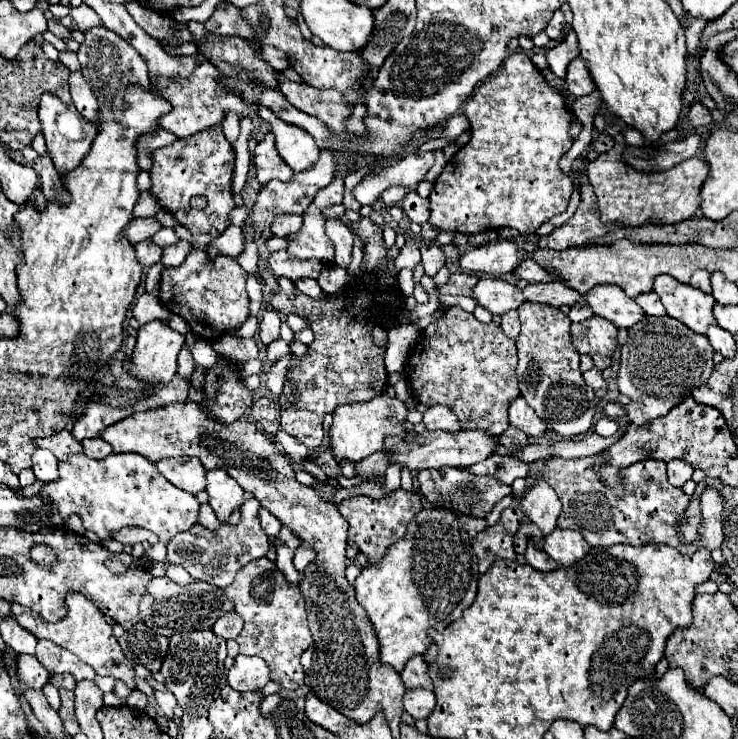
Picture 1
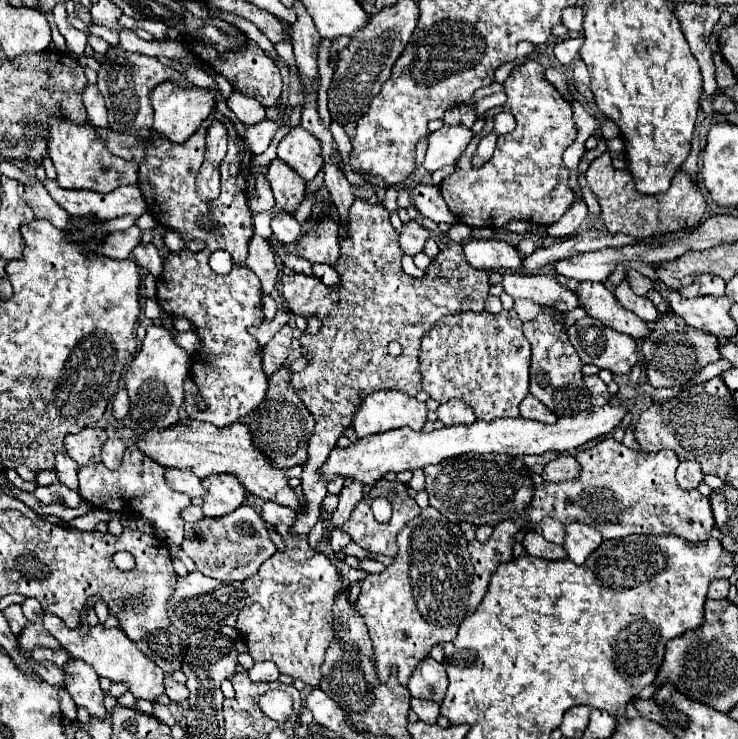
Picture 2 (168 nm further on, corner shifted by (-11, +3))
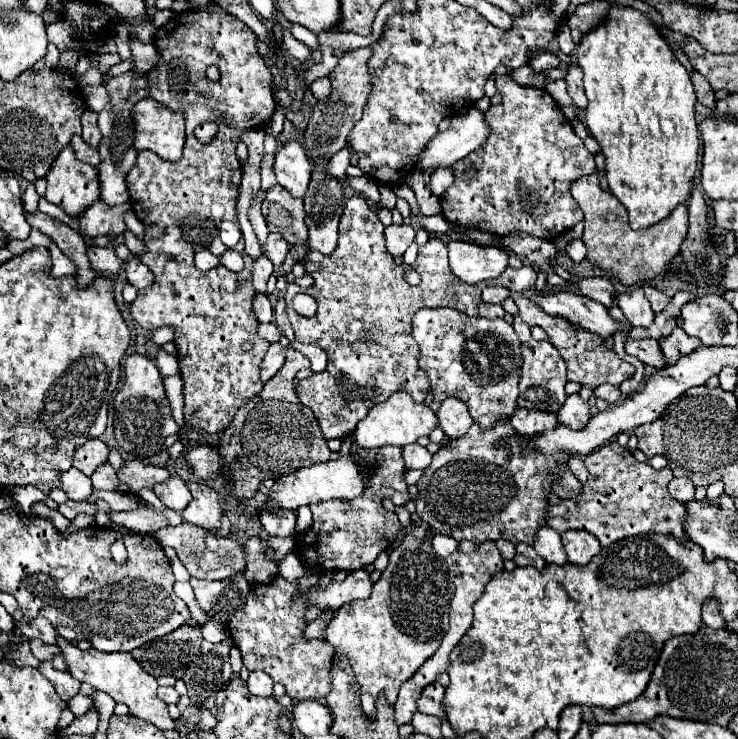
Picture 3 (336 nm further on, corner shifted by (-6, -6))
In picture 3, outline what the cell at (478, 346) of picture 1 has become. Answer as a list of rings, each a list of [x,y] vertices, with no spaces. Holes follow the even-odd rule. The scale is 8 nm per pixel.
[[[420,309],[414,319],[414,339],[420,347],[420,367],[428,373],[434,387],[434,401],[444,401],[446,397],[458,397],[468,405],[468,411],[476,423],[482,427],[492,427],[502,417],[510,417],[516,409],[518,379],[520,379],[520,341],[510,323],[504,319],[484,319],[468,317],[458,309]]]

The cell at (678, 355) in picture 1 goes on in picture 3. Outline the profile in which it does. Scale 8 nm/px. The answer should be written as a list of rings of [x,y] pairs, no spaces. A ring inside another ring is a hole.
[[[674,327],[674,331],[660,339],[660,347],[662,347],[662,353],[666,357],[666,363],[676,363],[680,357],[692,353],[696,347],[700,347],[698,339],[694,337],[688,337],[680,327]]]

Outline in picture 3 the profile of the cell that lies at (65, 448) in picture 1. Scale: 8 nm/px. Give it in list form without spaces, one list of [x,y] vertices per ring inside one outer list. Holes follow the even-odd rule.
[[[90,439],[76,449],[72,465],[80,469],[84,475],[92,475],[102,463],[108,461],[108,453],[110,453],[110,447],[106,443],[102,443],[100,439]]]

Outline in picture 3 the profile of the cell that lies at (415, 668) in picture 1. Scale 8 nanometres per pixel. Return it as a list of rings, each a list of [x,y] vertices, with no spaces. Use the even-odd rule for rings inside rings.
[[[432,683],[422,691],[422,695],[418,699],[418,711],[434,715],[444,721],[446,713],[442,707],[442,699],[444,699],[444,687],[440,683]]]

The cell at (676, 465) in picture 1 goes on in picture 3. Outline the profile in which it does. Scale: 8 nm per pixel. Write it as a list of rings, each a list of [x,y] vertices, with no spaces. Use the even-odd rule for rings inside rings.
[[[674,477],[670,483],[668,483],[668,491],[670,495],[680,501],[680,503],[688,503],[694,499],[694,485],[690,483],[690,479],[686,477]]]

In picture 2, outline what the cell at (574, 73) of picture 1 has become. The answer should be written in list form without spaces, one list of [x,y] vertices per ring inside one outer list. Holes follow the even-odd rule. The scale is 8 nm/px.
[[[577,58],[575,64],[573,64],[573,84],[577,88],[577,92],[585,98],[585,100],[593,100],[593,92],[591,92],[591,86],[589,86],[589,72],[587,72],[587,66],[583,66],[583,60]]]

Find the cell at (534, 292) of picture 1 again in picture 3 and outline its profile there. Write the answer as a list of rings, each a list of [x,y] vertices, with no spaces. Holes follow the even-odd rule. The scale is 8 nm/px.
[[[634,339],[626,341],[626,353],[640,359],[644,365],[650,365],[654,369],[660,369],[666,365],[662,359],[662,351],[658,347],[656,339]]]

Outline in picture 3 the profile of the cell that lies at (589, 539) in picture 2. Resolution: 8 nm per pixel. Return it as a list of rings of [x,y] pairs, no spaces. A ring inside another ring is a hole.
[[[566,531],[562,543],[568,553],[568,561],[574,565],[586,565],[594,555],[600,553],[600,541],[588,531]]]

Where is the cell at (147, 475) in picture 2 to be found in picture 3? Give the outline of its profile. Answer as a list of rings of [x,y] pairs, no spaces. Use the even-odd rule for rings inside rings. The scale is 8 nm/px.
[[[128,461],[124,467],[118,471],[120,483],[128,485],[128,489],[136,495],[142,487],[154,487],[156,483],[162,483],[170,479],[170,471],[164,467],[154,467],[154,465],[144,465],[140,461]]]

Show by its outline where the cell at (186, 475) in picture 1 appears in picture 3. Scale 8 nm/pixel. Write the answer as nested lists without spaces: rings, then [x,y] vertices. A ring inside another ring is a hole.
[[[172,477],[166,483],[158,483],[152,487],[156,497],[174,511],[182,511],[190,503],[190,491],[186,489],[186,483],[180,477]]]

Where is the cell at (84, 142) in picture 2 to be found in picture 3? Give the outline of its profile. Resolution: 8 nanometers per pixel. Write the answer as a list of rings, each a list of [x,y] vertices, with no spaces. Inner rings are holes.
[[[70,145],[56,157],[46,175],[46,181],[46,201],[58,205],[70,217],[82,215],[86,207],[100,199],[98,171],[88,163],[78,161]]]

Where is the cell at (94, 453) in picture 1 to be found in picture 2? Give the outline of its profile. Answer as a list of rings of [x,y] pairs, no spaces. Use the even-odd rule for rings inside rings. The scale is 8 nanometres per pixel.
[[[109,438],[105,444],[103,444],[103,450],[101,450],[101,462],[115,470],[123,458],[123,452],[125,452],[125,442],[121,438]]]

